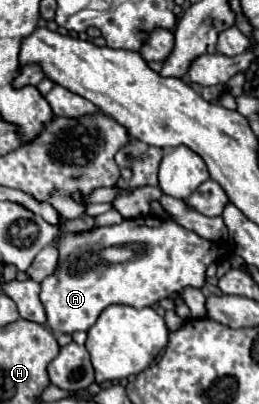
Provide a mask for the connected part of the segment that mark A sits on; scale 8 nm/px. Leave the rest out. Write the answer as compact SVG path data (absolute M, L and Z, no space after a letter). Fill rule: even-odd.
M155 215L123 219L119 225L95 227L81 233L63 233L59 237L59 263L55 273L41 281L41 303L47 313L47 327L59 333L87 331L109 305L149 307L173 293L181 293L183 287L203 287L205 269L209 263L223 259L229 247L207 241L197 233L177 225L175 221L159 219ZM73 241L93 241L91 245L73 245ZM131 245L135 257L125 263L89 263L89 255L105 247ZM83 259L83 265L81 265Z

